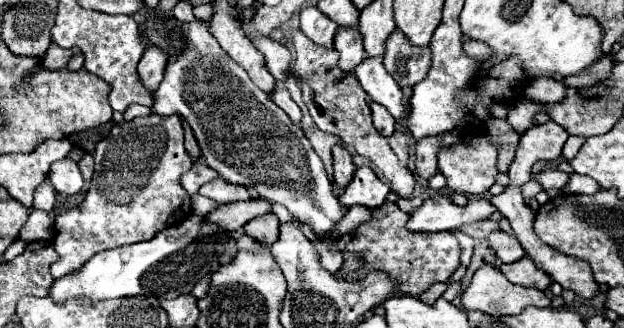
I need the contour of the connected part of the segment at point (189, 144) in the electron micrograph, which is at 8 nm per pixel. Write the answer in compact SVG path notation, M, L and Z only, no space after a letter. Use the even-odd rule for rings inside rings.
M181 118L181 122L183 122L183 130L185 130L185 148L187 148L187 152L189 152L195 160L199 160L201 148L199 148L199 144L197 144L195 136L193 136L193 130L191 130L191 126L185 122L185 118Z

